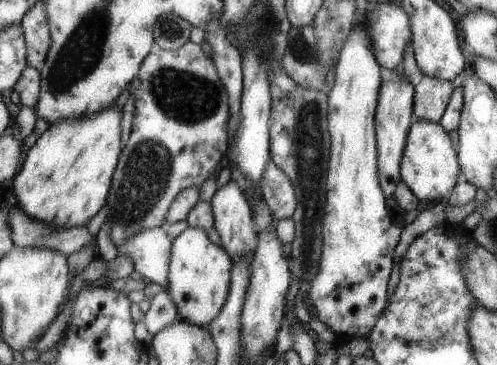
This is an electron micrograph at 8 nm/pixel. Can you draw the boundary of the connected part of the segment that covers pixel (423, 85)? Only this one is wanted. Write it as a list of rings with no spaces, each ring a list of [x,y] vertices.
[[[423,76],[415,87],[416,117],[438,123],[446,110],[453,90],[452,81],[440,80],[434,76]]]

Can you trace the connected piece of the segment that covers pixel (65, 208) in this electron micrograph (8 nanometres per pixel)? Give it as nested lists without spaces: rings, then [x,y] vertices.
[[[110,106],[100,114],[84,114],[80,118],[66,118],[64,122],[49,124],[28,154],[23,156],[22,167],[15,173],[9,195],[17,198],[17,206],[31,218],[47,223],[54,229],[83,227],[104,207],[110,197],[116,166],[122,153],[122,110]]]

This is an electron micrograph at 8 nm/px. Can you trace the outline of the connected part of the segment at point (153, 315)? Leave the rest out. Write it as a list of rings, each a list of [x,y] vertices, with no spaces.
[[[167,291],[160,292],[152,299],[150,309],[143,316],[146,329],[153,336],[166,326],[174,325],[179,321],[183,321],[183,317],[178,313],[175,301],[168,295]]]

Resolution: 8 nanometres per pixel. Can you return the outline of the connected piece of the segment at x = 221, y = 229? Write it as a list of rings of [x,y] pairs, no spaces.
[[[234,181],[228,182],[216,191],[211,201],[213,209],[214,227],[222,239],[221,246],[228,250],[233,262],[240,262],[240,258],[248,260],[248,266],[252,264],[255,257],[255,250],[259,248],[259,236],[254,226],[254,211],[251,209],[250,200],[240,186]]]

